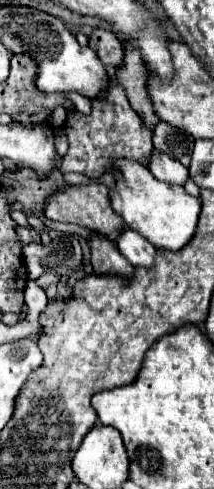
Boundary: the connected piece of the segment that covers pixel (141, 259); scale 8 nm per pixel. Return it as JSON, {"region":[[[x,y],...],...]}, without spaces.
{"region":[[[123,228],[123,236],[119,236],[117,240],[117,248],[133,266],[151,268],[155,262],[153,244],[149,240],[143,240],[143,236],[139,236],[135,230]]]}

